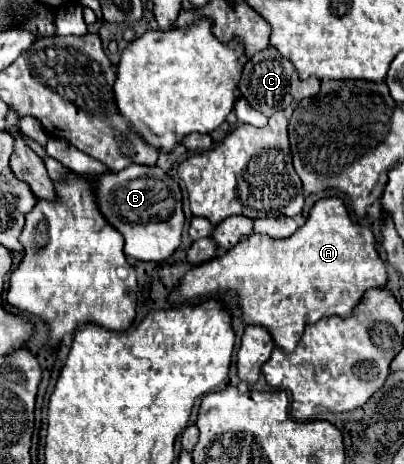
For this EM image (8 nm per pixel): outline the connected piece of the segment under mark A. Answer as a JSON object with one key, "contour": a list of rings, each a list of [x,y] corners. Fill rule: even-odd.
{"contour":[[[329,196],[315,202],[307,222],[289,238],[273,240],[267,234],[251,234],[207,264],[195,266],[187,272],[171,300],[187,300],[221,290],[239,292],[245,324],[259,324],[245,328],[237,352],[239,378],[253,384],[259,378],[261,366],[271,358],[275,344],[285,352],[293,352],[309,322],[335,314],[351,316],[367,290],[383,288],[385,284],[387,270],[371,228],[351,222],[343,198]]]}

